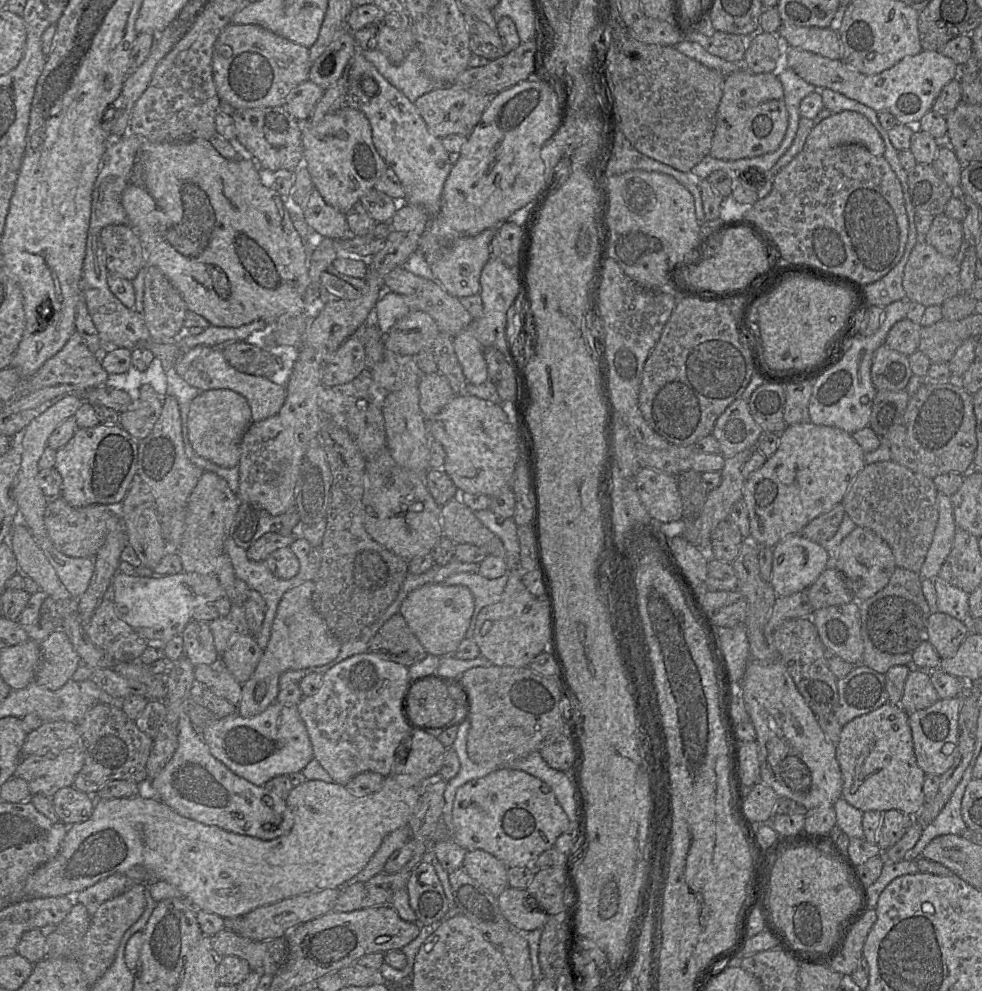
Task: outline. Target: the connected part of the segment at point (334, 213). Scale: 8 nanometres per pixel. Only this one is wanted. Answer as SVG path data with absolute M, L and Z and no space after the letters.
M314 188L303 209L304 219L311 232L331 239L353 238L346 214L325 202L319 191Z

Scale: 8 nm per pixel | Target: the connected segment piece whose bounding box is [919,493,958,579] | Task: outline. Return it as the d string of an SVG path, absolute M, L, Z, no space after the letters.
M938 493L937 508L937 524L925 560L919 571L922 578L934 579L938 576L942 564L952 548L958 528L953 514L951 496Z

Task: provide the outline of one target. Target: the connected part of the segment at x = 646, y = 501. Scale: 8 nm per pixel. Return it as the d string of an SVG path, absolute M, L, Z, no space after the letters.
M641 467L635 482L640 500L651 519L659 524L682 519L682 501L676 476Z

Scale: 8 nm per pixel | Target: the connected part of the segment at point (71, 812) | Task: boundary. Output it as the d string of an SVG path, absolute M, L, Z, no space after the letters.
M73 786L59 789L51 801L59 821L66 826L88 820L94 810L94 804L88 795Z

